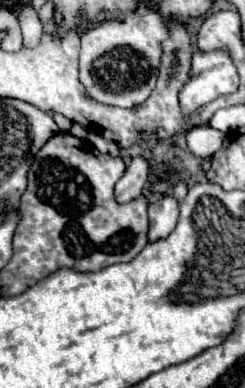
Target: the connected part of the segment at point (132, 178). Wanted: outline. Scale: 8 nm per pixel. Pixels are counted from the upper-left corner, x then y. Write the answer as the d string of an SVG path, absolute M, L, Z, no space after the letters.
M134 158L130 162L130 166L126 168L124 176L114 186L116 202L128 204L128 202L140 198L146 180L148 180L148 162L144 158Z

